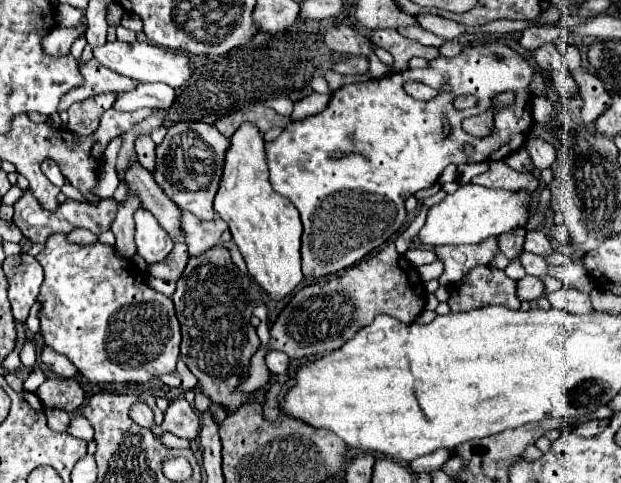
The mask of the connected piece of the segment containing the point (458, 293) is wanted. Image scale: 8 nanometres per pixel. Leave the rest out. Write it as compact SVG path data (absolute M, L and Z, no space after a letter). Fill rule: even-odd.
M475 266L457 284L449 286L447 304L451 312L465 312L489 304L517 310L521 300L517 298L515 288L517 282L507 278L503 270L491 266Z

